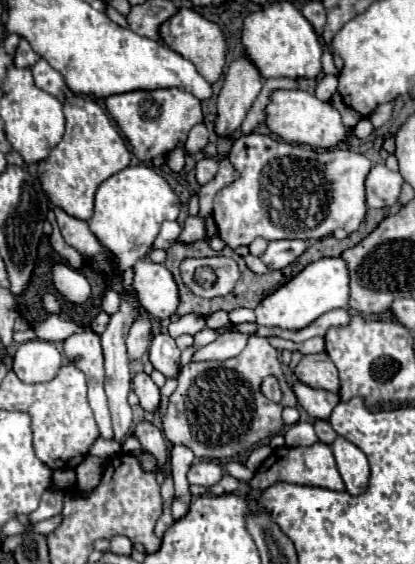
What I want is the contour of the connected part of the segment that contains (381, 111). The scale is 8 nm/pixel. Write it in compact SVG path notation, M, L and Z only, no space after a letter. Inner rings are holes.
M396 99L376 107L376 111L370 115L370 121L372 121L374 129L378 129L378 127L382 127L384 123L388 123L388 119L390 119L390 113L392 113L392 107L394 107L394 103L396 103Z

